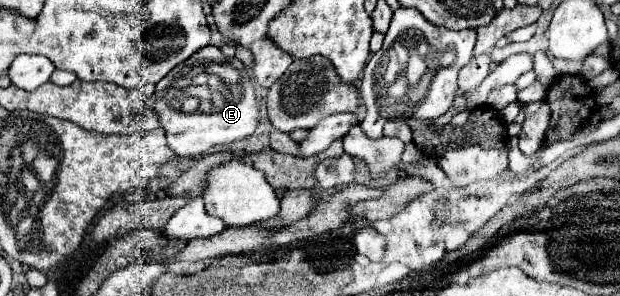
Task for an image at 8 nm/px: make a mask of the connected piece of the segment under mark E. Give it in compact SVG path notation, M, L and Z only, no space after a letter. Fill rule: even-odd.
M205 47L177 65L155 87L155 103L169 147L181 157L207 155L213 147L245 139L255 133L261 109L247 67L237 57L225 57L219 47ZM197 99L197 109L187 111L185 101Z

